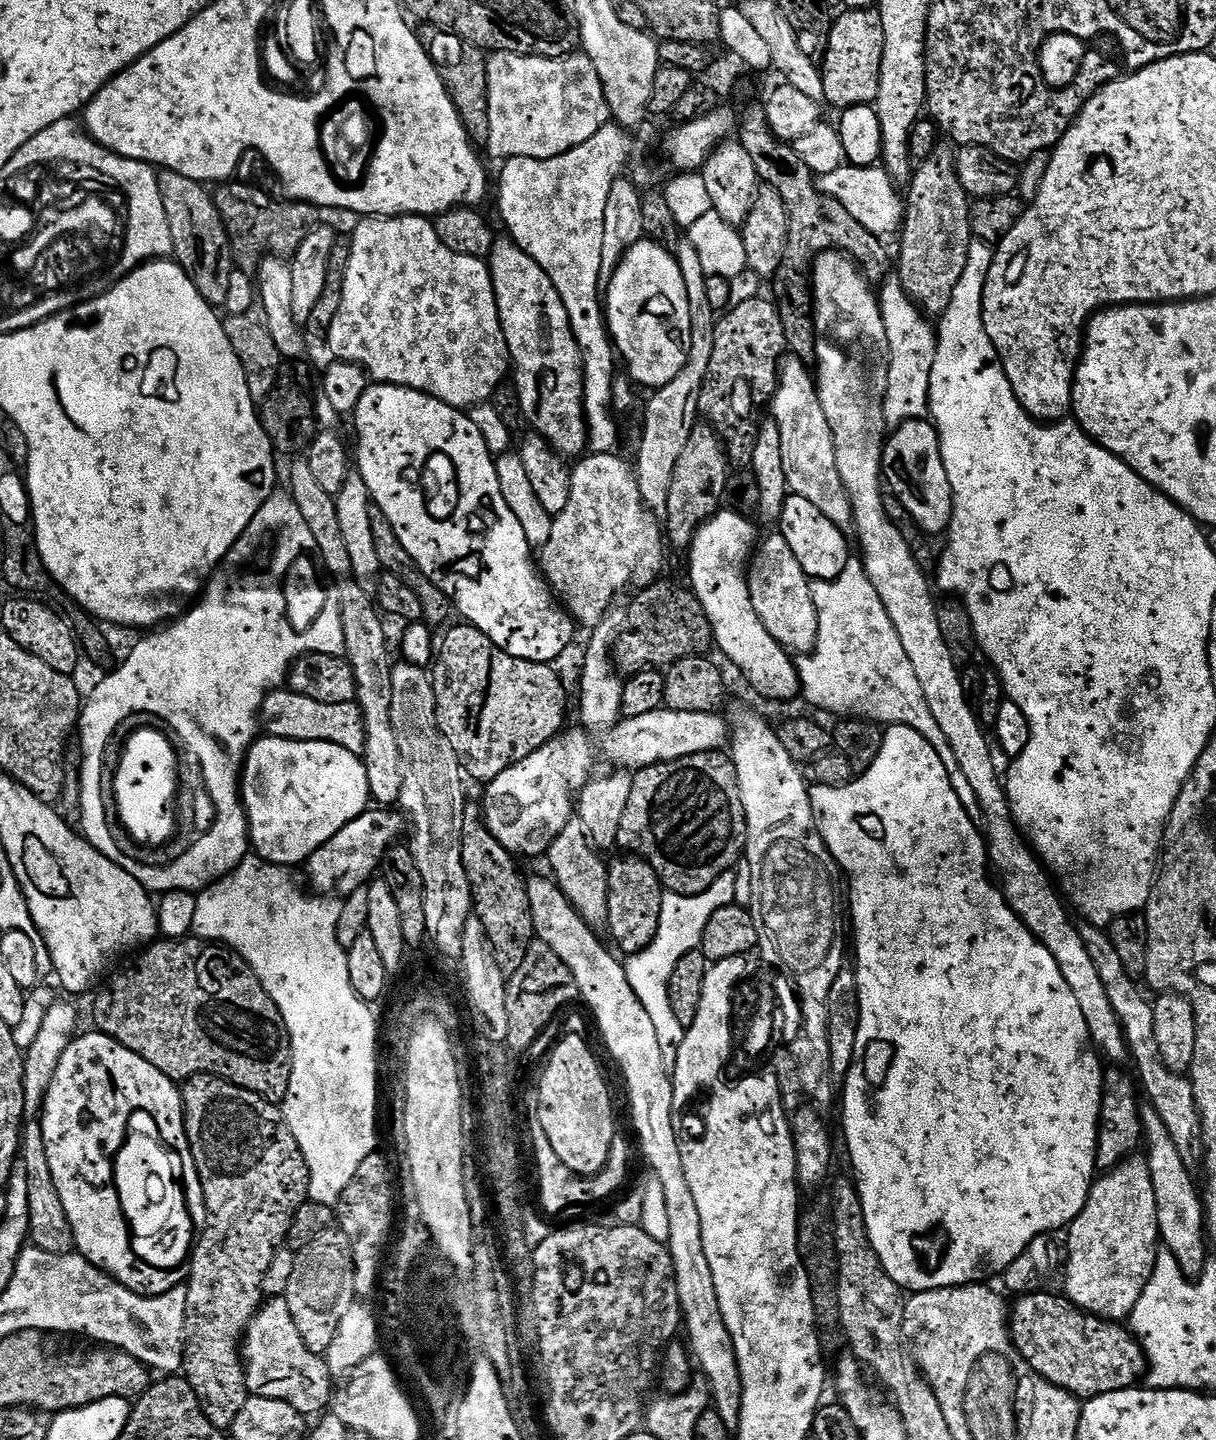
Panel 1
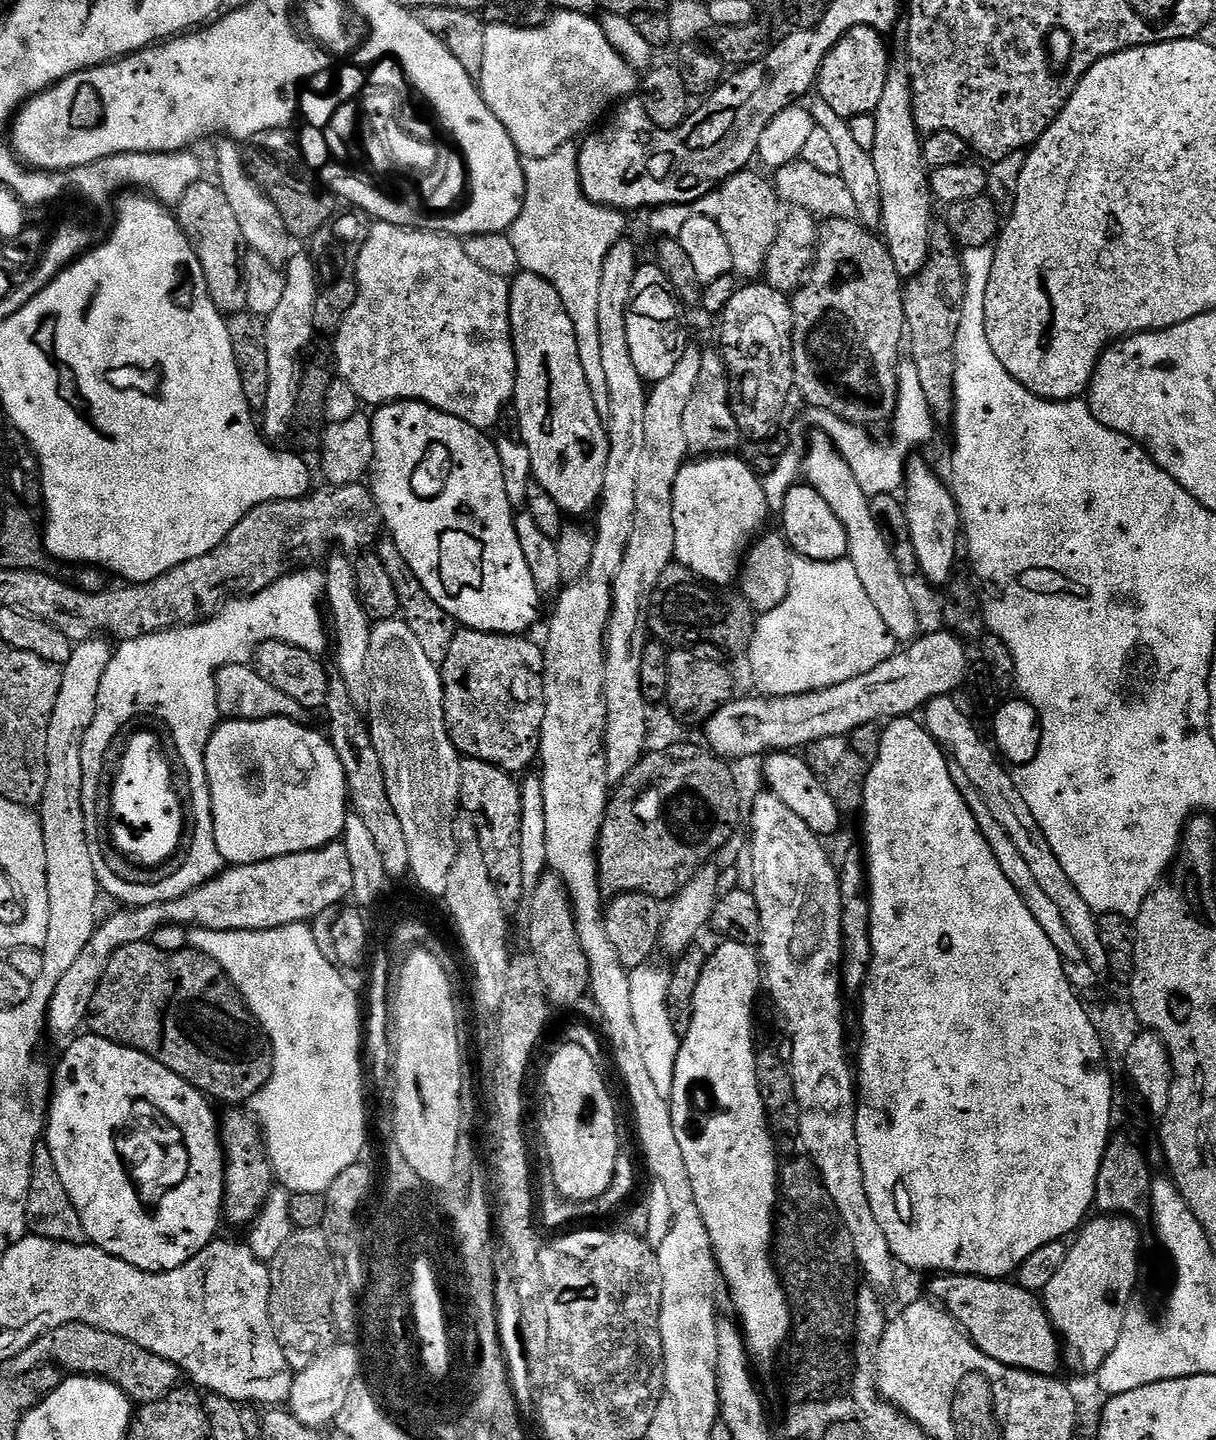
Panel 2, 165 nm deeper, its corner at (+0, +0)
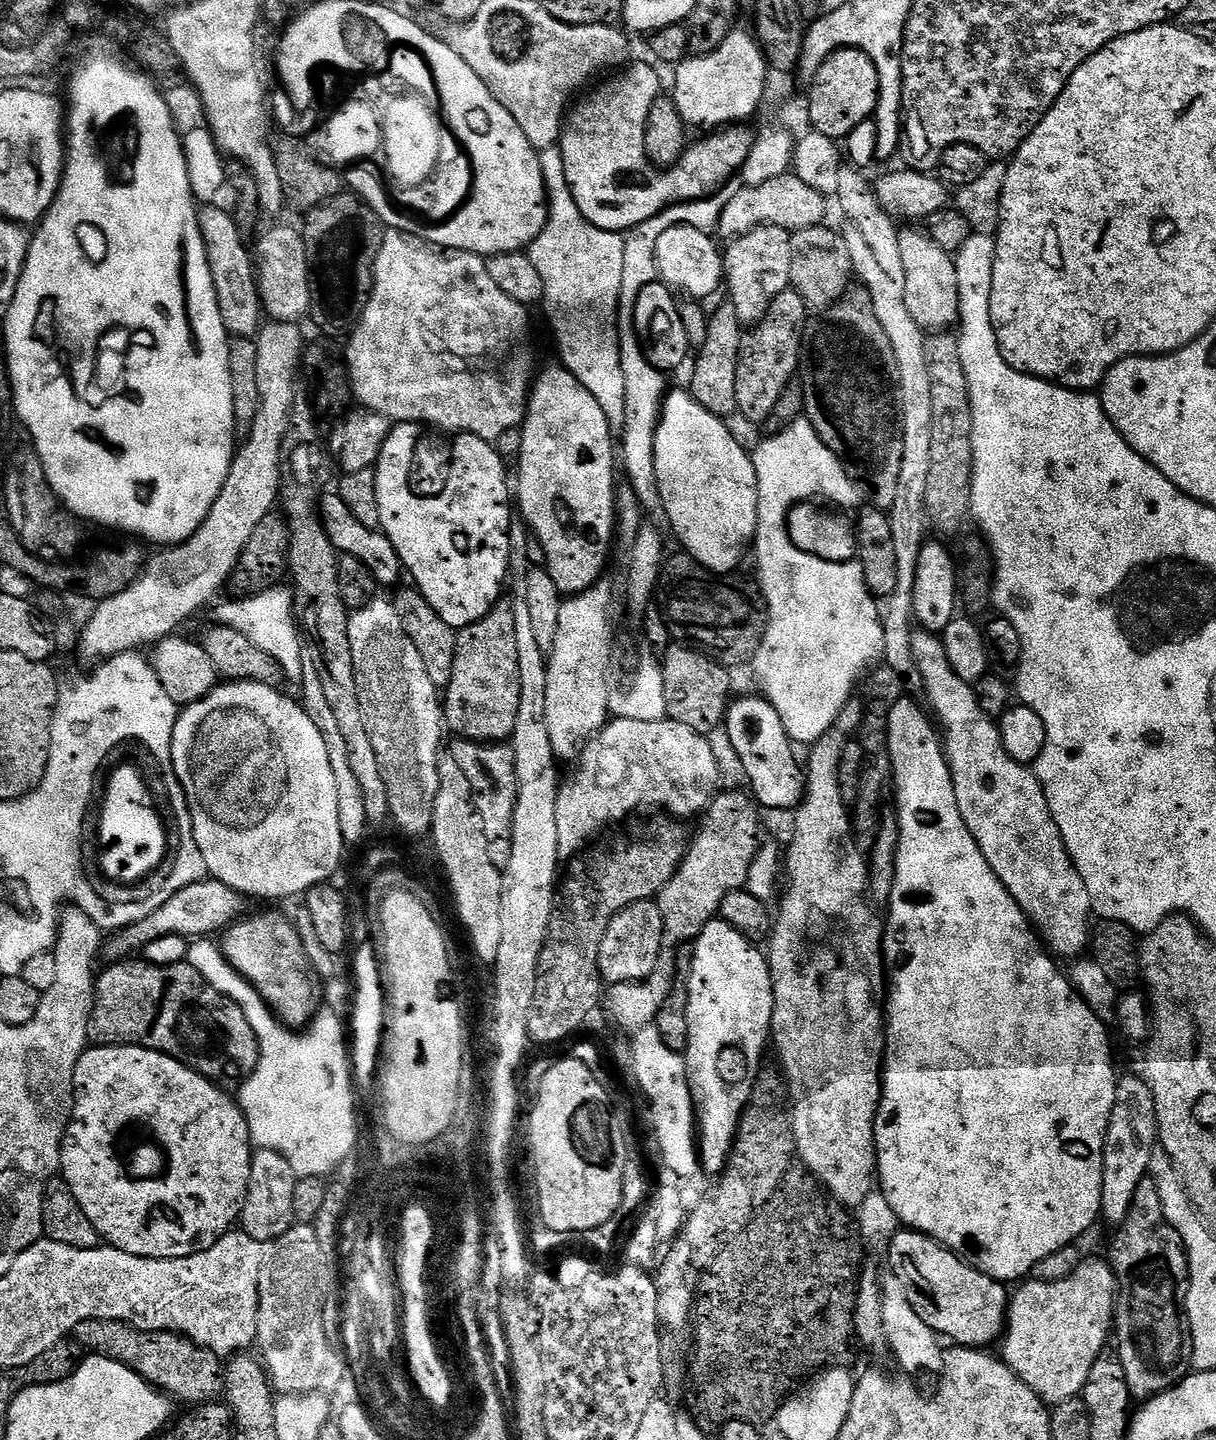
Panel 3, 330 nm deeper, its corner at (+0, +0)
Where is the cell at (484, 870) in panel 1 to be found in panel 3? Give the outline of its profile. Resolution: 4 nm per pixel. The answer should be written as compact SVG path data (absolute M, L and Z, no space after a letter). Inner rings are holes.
M453 739L450 758L462 766L462 774L466 774L466 782L470 782L472 801L476 807L476 815L482 822L487 841L487 853L498 869L505 869L510 862L511 834L514 831L515 804L518 802L518 775L515 774L515 750L508 742L485 742L483 740Z

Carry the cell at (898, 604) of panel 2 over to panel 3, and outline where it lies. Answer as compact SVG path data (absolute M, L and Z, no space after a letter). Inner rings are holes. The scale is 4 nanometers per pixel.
M916 630L912 633L912 645L918 674L922 674L923 693L932 703L931 711L934 716L936 711L935 719L942 729L944 756L948 759L954 782L954 798L958 802L962 822L966 822L966 830L970 830L974 842L978 842L978 850L982 850L986 862L990 862L990 870L998 874L1002 886L1006 886L1006 890L1016 899L1020 909L1027 914L1028 921L1036 929L1041 941L1046 942L1047 951L1057 957L1083 957L1090 944L1088 919L1093 919L1094 916L1090 890L1086 890L1086 882L1082 882L1078 870L1068 857L1060 828L1050 814L1044 787L1029 765L1020 764L1014 758L1010 758L999 723L990 719L986 710L978 706L975 687L958 678L946 654L943 639L935 632Z

